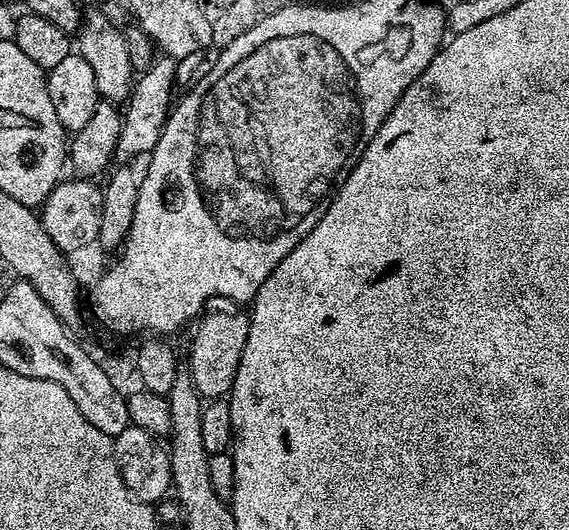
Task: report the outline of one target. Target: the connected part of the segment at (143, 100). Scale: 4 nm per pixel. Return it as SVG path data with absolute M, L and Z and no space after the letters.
M161 55L153 59L152 65L143 69L133 83L132 95L128 97L122 108L122 130L116 147L116 156L124 159L121 161L132 162L128 160L134 159L135 156L143 157L154 150L168 121L168 114L174 107L172 87L176 84L176 68L178 61L173 56Z

